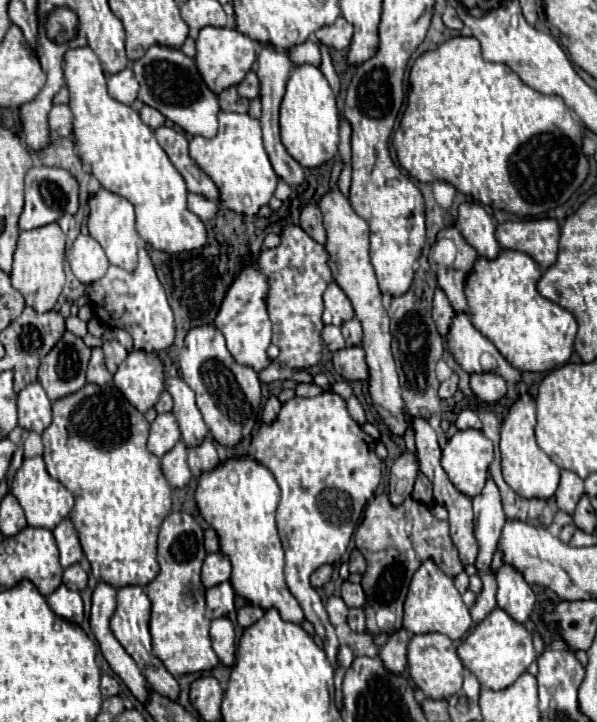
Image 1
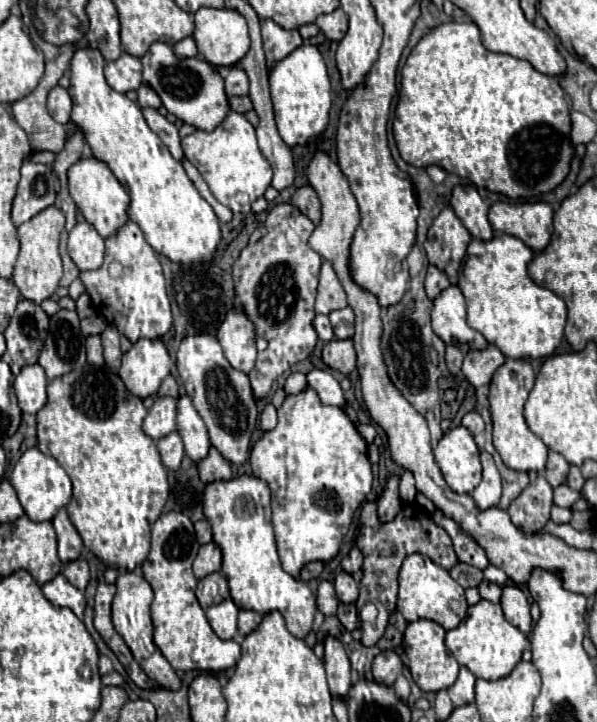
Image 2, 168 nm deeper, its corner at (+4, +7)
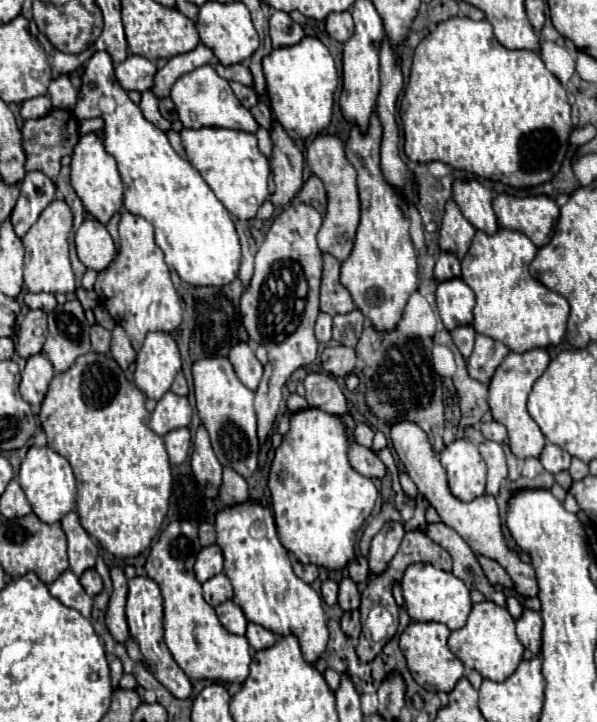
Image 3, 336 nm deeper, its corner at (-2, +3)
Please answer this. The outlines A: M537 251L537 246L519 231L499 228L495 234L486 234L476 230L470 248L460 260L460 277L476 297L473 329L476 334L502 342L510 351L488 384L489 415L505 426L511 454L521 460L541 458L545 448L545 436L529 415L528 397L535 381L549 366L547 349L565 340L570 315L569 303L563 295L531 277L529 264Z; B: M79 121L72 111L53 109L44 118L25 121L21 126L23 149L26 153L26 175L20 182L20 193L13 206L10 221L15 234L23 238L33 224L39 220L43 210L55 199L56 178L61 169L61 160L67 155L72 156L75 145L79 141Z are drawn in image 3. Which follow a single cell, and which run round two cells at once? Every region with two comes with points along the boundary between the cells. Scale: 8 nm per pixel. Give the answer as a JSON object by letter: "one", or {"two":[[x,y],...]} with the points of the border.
{"A":{"two":[[546,350],[544,348],[531,348],[523,352],[510,352]]},"B":{"two":[[26,172],[28,170],[42,170],[54,181]]}}

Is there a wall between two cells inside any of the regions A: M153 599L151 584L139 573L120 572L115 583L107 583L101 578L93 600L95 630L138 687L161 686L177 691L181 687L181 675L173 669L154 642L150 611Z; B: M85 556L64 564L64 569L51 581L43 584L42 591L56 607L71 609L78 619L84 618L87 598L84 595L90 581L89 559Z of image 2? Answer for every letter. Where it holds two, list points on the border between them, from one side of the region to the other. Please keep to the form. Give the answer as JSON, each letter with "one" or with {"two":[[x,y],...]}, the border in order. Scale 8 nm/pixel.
{"A":{"two":[[114,583],[115,592],[111,601],[111,622],[145,676],[154,685]]},"B":{"two":[[62,571],[62,574],[83,592]]}}

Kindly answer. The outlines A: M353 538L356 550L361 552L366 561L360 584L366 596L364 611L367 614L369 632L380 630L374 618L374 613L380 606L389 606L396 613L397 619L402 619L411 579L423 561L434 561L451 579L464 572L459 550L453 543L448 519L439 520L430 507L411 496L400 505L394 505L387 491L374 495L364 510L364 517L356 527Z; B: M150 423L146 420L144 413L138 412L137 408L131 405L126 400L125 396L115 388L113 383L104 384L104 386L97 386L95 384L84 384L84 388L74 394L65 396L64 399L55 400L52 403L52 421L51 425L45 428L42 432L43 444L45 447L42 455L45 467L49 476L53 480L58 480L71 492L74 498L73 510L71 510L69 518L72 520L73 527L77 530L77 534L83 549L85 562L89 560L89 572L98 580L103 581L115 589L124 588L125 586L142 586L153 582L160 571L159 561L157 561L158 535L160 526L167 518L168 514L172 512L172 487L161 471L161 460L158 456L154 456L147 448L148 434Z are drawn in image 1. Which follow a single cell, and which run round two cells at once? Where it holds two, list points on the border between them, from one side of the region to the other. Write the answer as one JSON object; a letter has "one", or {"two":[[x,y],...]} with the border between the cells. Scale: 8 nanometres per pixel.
{"A":"one","B":"one"}

